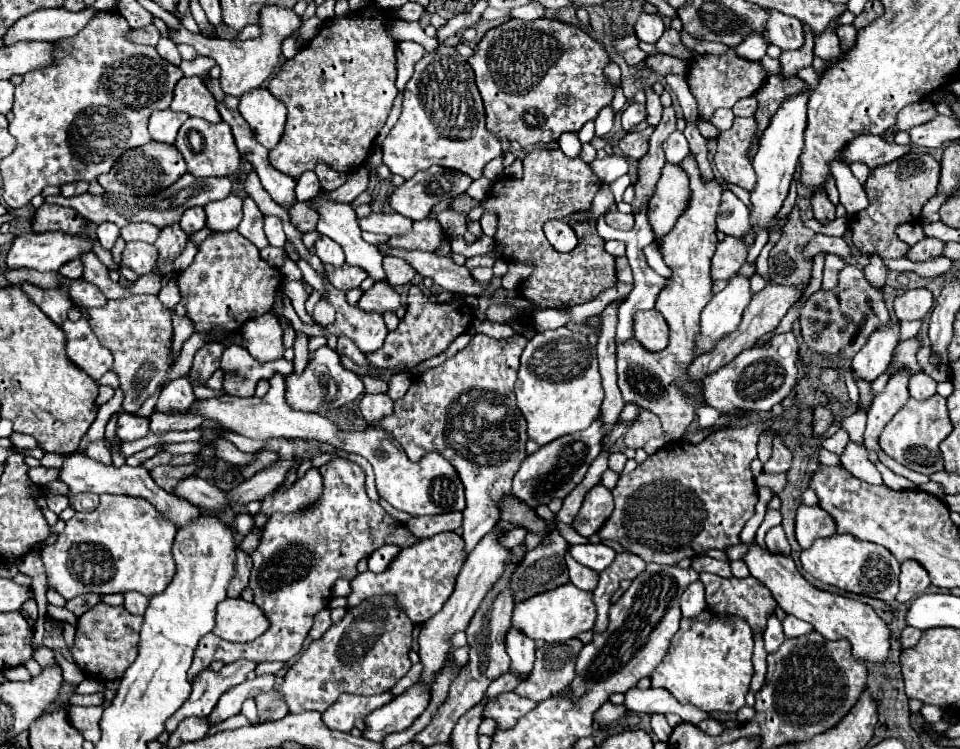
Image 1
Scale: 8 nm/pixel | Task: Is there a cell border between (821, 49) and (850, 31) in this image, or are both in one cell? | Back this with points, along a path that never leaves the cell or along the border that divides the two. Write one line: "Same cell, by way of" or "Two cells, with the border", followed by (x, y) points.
Two cells, with the border (835, 29), (836, 34), (840, 39), (841, 58)

